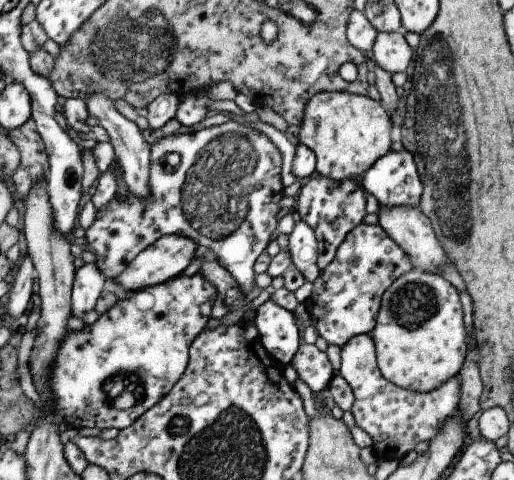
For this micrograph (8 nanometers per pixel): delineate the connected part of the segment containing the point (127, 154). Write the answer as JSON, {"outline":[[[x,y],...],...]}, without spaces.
{"outline":[[[90,94],[85,100],[89,116],[99,120],[99,127],[103,128],[109,136],[109,144],[114,150],[115,160],[119,163],[121,169],[121,178],[127,187],[127,190],[139,198],[141,206],[147,201],[147,176],[149,176],[149,157],[150,157],[150,135],[142,134],[134,122],[124,118],[113,108],[113,103],[103,94]]]}

